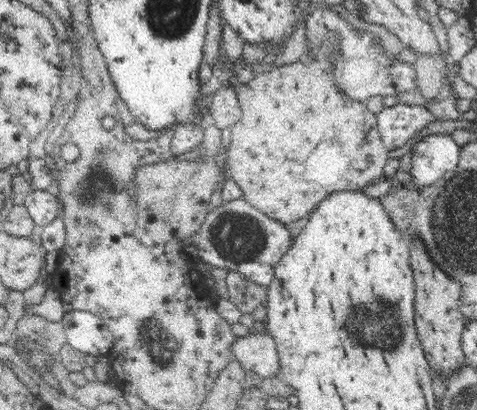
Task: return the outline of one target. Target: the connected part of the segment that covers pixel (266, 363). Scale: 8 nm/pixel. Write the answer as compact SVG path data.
M250 333L236 339L228 350L246 370L262 376L266 372L279 372L280 361L275 340L264 333Z

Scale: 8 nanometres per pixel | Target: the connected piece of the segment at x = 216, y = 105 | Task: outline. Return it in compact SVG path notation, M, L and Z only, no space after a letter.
M222 86L220 90L216 90L212 94L212 98L205 104L205 108L210 108L210 114L214 116L214 124L220 130L224 130L224 128L228 128L228 124L240 120L240 114L242 114L236 92L234 92L234 88L228 88L228 86Z

